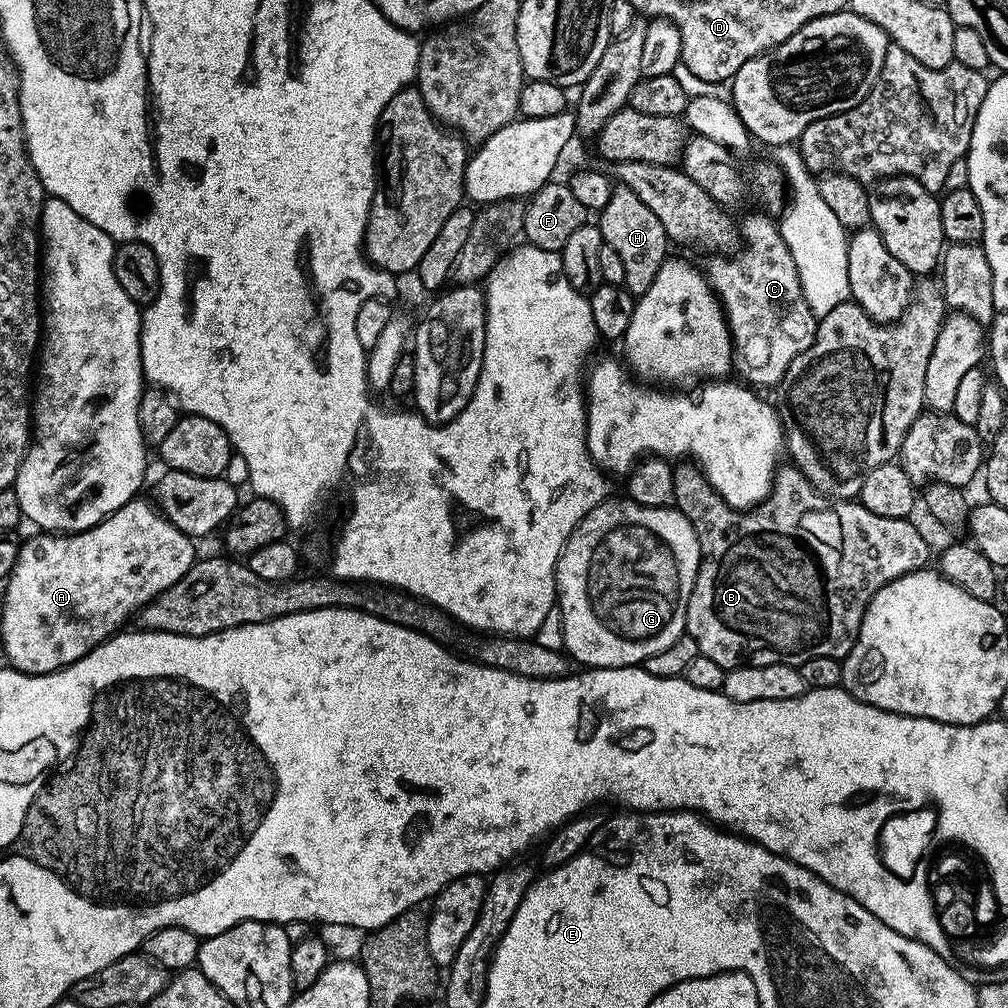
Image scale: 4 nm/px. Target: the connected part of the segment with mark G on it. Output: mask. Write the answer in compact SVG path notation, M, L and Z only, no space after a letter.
M606 498L570 534L566 546L556 563L556 575L554 581L558 593L558 616L560 612L560 624L564 627L564 644L567 655L571 657L577 665L589 668L630 668L643 665L650 654L658 654L658 650L666 650L666 646L671 646L679 636L685 635L686 629L686 606L690 602L692 587L696 581L696 572L700 568L700 543L696 537L694 526L675 507L651 508L634 504L627 498L612 500Z

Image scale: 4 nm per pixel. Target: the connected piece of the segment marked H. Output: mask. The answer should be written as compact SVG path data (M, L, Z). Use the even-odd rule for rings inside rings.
M623 186L613 187L610 202L598 213L598 223L602 230L604 243L620 255L626 270L623 286L630 290L634 297L640 297L650 290L654 278L658 278L658 270L662 270L665 260L669 259L670 241L666 230L662 230L662 222L654 215L654 210L634 194L634 190Z

